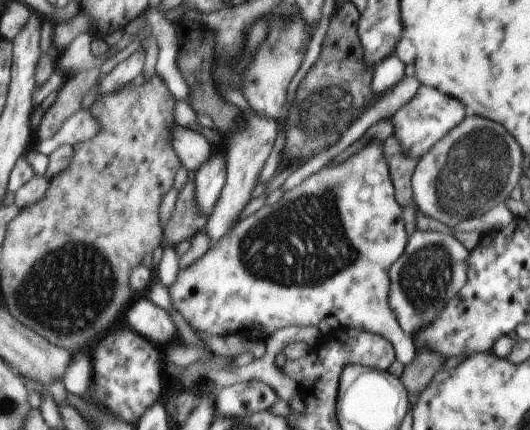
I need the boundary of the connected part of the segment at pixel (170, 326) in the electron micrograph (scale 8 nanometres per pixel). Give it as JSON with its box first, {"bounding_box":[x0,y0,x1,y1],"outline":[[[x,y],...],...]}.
{"bounding_box":[127,298,177,351],"outline":[[[141,298],[135,302],[135,308],[127,312],[127,322],[131,324],[131,328],[135,328],[144,337],[147,336],[147,340],[151,340],[163,351],[168,348],[163,342],[173,342],[177,334],[177,326],[171,314],[155,306],[147,298]]]}

